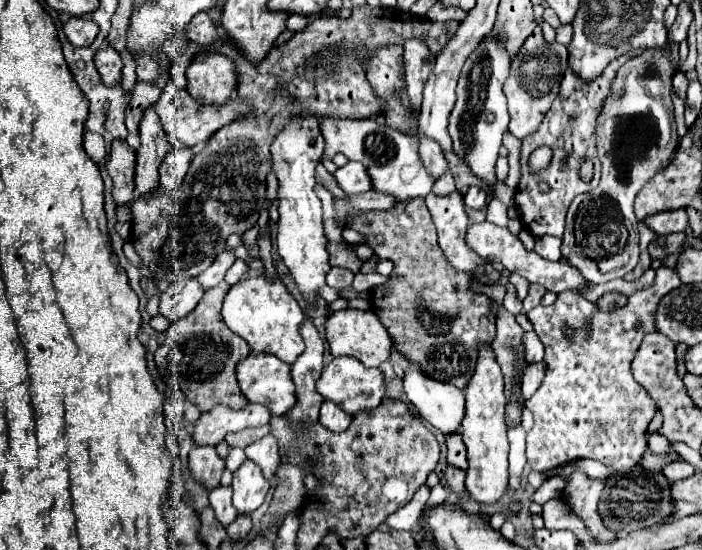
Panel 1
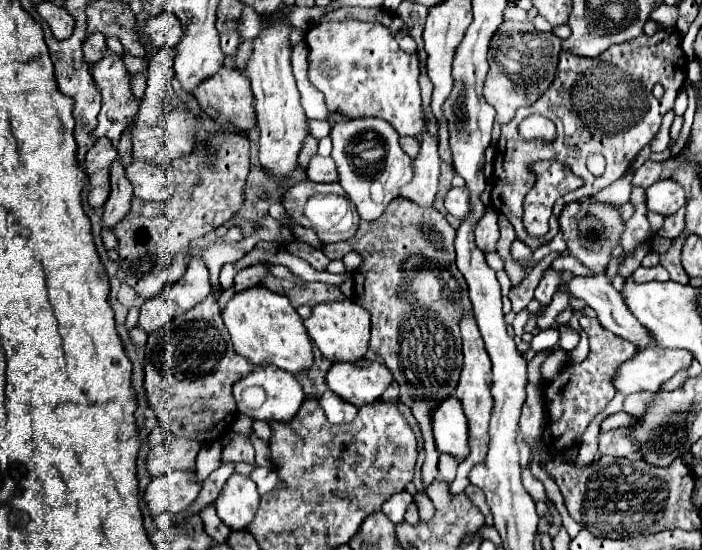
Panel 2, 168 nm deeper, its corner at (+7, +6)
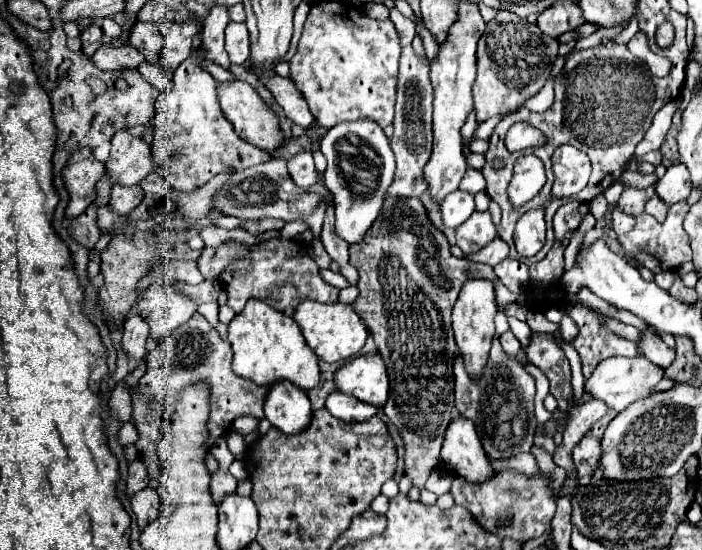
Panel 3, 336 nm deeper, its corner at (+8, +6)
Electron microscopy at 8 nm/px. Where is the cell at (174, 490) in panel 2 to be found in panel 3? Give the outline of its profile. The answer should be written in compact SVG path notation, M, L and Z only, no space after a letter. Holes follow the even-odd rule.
M145 488L131 498L131 510L137 516L137 524L141 530L159 516L159 506L159 494L151 488Z

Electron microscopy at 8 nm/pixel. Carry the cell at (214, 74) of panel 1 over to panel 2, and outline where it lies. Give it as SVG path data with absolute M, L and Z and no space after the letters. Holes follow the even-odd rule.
M222 66L220 72L216 72L216 76L210 76L208 80L202 80L202 84L198 84L192 90L194 98L198 100L200 108L216 122L228 122L234 124L236 128L242 128L244 132L250 132L256 124L256 114L254 114L254 96L248 84L248 78L244 72L240 72L238 68L232 66Z

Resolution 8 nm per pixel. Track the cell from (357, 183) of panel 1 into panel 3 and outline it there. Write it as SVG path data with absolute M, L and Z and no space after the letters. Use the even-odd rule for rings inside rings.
M299 152L297 156L293 156L287 162L287 170L291 180L299 186L299 188L309 188L311 184L315 184L317 180L317 170L313 164L313 156L309 152Z

